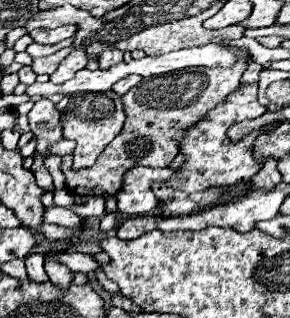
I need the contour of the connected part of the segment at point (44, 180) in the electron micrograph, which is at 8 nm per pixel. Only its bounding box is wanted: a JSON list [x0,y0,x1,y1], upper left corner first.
[31,154,54,192]

